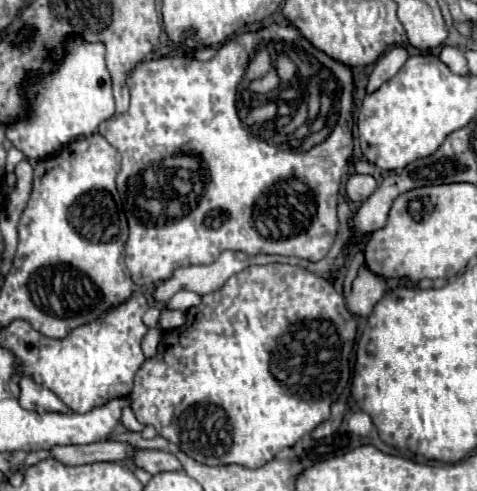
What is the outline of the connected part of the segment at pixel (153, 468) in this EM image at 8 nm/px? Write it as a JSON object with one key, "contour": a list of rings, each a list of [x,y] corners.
{"contour":[[[138,450],[134,460],[138,468],[148,470],[150,474],[158,474],[166,470],[182,470],[180,460],[174,454],[162,450]]]}

